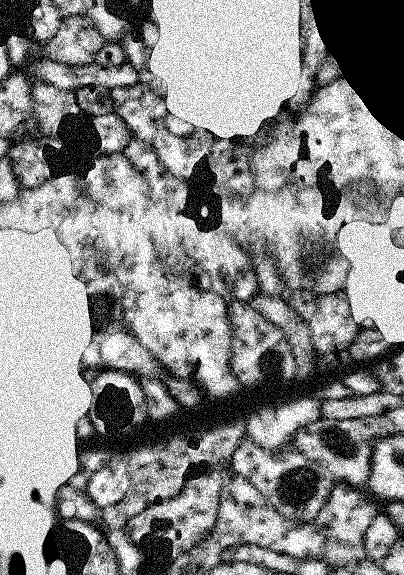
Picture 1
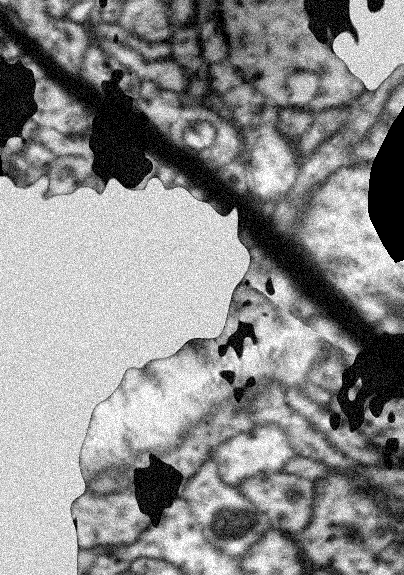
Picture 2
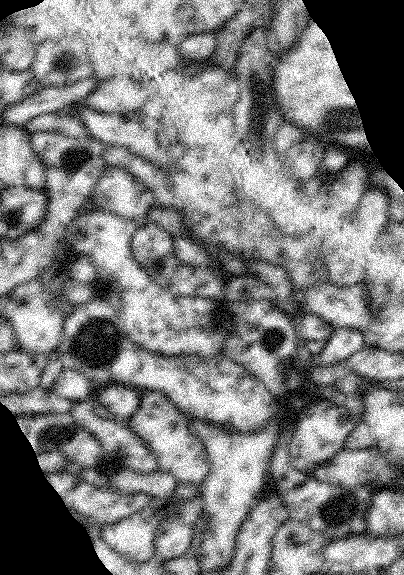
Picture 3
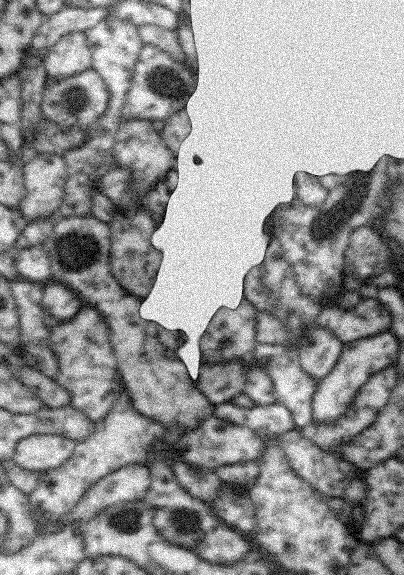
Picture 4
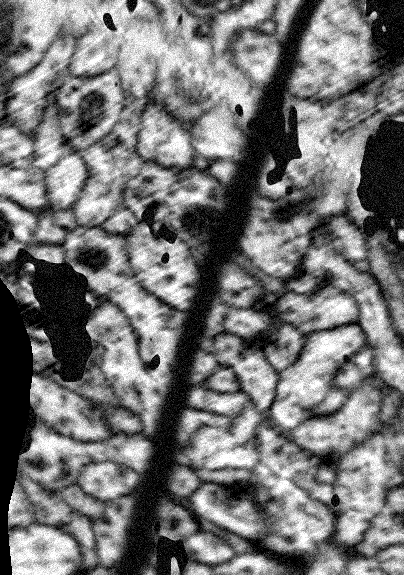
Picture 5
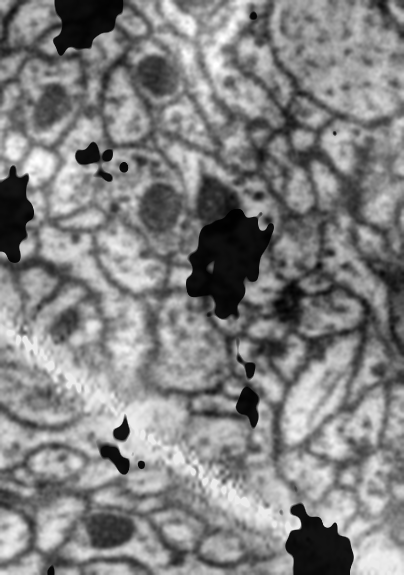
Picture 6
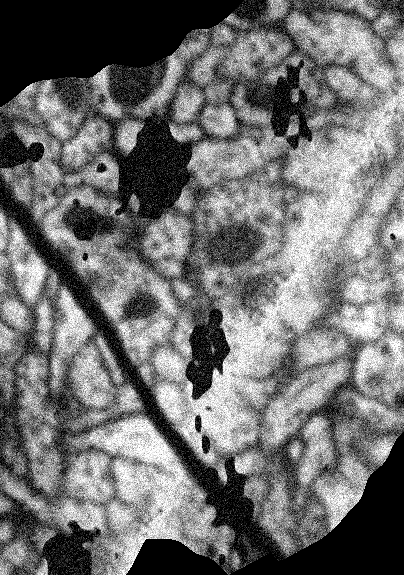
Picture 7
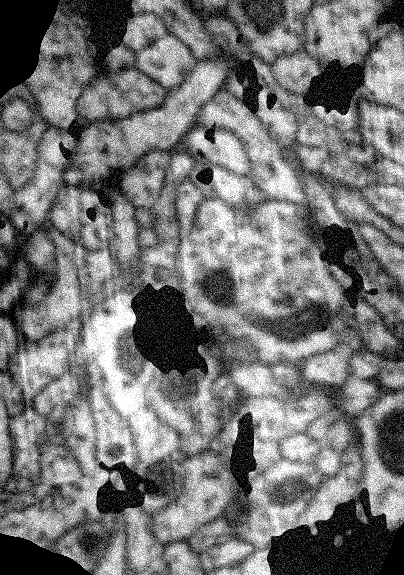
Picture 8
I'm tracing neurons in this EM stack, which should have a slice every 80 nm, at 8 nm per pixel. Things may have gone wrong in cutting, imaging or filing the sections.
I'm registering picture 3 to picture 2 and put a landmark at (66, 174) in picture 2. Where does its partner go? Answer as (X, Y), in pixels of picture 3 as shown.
(23, 305)

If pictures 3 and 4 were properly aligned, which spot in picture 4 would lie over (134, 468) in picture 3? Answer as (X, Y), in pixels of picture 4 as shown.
(41, 372)

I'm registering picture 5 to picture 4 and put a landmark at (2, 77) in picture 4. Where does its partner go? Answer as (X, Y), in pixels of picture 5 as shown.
(25, 81)

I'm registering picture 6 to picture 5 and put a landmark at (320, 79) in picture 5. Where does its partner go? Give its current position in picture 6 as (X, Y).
(362, 94)

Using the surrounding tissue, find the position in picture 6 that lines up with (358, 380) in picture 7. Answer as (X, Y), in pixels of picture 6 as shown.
(347, 180)

